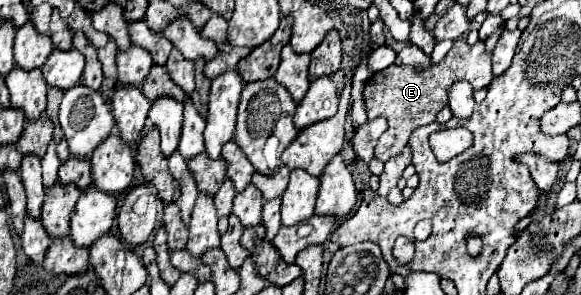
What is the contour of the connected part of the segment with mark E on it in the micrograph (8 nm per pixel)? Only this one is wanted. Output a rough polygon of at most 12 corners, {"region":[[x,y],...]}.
{"region":[[456,39],[426,71],[390,65],[362,91],[368,119],[388,119],[376,159],[402,153],[448,107],[456,81],[494,77],[482,41]]}

